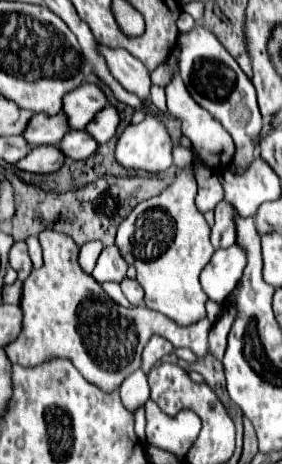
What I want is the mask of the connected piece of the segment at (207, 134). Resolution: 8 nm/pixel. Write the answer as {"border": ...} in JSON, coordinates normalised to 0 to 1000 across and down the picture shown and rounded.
{"border":[[[624,157],[617,170],[585,185],[589,213],[596,213],[596,239],[603,248],[617,248],[638,261],[638,278],[645,287],[681,304],[681,330],[688,330],[688,351],[716,351],[752,360],[759,338],[787,338],[787,364],[801,364],[823,347],[830,334],[830,304],[816,300],[816,287],[787,274],[787,265],[773,265],[730,235],[716,235],[660,196],[652,177],[638,162]]]}

